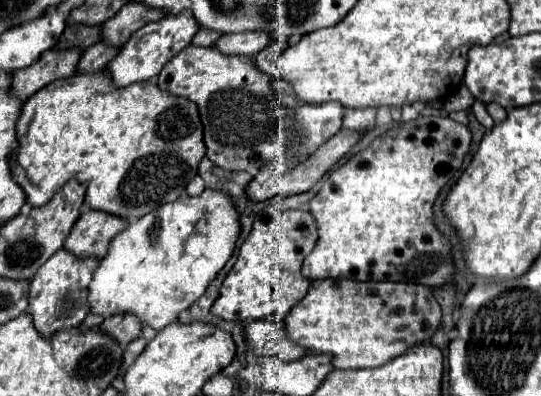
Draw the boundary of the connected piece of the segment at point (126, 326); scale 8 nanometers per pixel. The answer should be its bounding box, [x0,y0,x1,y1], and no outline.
[99,317,141,347]

